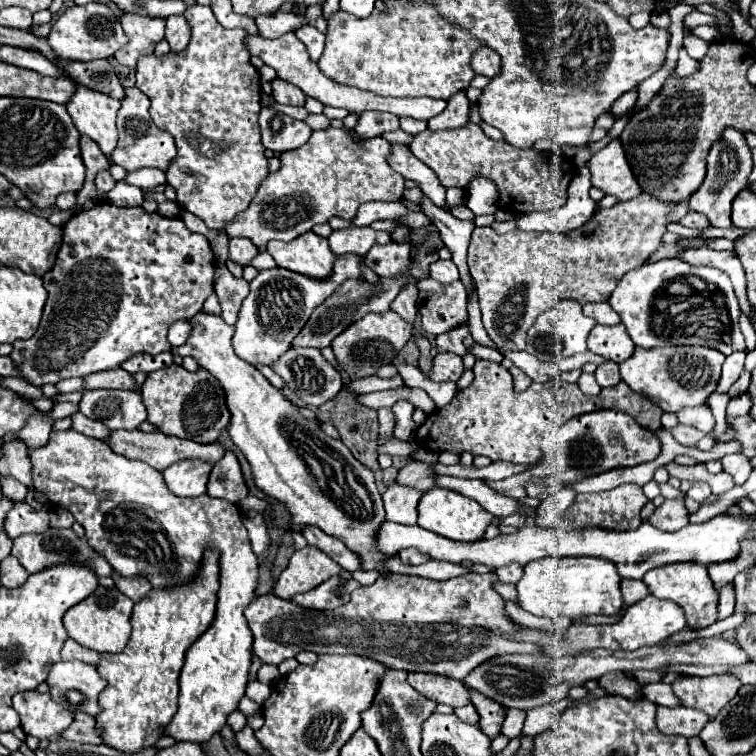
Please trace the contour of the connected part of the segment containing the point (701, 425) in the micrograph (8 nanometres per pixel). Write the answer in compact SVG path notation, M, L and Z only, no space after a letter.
M701 404L695 408L685 408L685 410L677 412L677 416L679 416L681 424L691 424L691 426L703 430L705 434L709 434L715 426L715 418L713 418L711 408L707 404Z

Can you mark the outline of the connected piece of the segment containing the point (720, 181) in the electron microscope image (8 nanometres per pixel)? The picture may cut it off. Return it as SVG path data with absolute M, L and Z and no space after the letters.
M733 128L723 130L721 138L711 144L711 150L707 156L707 176L705 176L701 188L689 198L689 202L687 202L689 208L705 214L709 218L711 226L731 228L731 202L743 188L747 188L751 168L753 168L753 160L751 160L751 152L749 152L749 146L745 142L743 134Z

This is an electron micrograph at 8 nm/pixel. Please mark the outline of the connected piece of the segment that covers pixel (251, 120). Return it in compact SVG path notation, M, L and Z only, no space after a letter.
M189 6L183 16L191 28L191 40L183 54L165 58L145 56L137 62L137 88L151 100L151 118L157 128L169 132L177 144L177 156L167 168L167 184L177 190L177 204L199 216L209 228L223 230L223 224L249 208L259 184L267 178L269 166L257 116L261 110L259 72L249 62L243 46L245 30L221 28L209 6Z

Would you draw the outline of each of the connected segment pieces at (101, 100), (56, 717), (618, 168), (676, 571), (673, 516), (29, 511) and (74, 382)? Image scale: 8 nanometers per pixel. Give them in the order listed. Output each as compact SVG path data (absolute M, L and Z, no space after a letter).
M77 84L65 108L73 118L73 124L79 130L79 134L95 140L99 148L107 156L111 156L111 150L117 144L115 116L121 104L115 98L109 98L107 94Z
M37 690L17 692L13 696L13 708L21 716L21 728L27 736L39 740L59 736L73 722L73 714L61 704L53 702L49 694Z
M617 138L591 156L589 170L591 184L603 190L605 194L611 194L619 200L631 200L641 194L639 184L635 182L631 168L627 164L623 146Z
M675 562L667 566L657 566L643 576L643 582L649 586L649 592L657 598L667 598L679 604L685 612L689 628L705 628L717 620L717 600L719 594L713 590L713 582L705 566L697 562Z
M683 498L665 500L661 506L655 508L655 512L649 518L649 524L663 530L663 532L675 532L689 524L689 512L683 504Z
M17 502L5 518L5 532L11 538L29 532L47 532L49 530L49 516L47 510L35 510L25 502Z
M65 378L65 380L59 380L57 384L57 390L59 392L75 392L75 390L83 390L83 380L81 378Z

